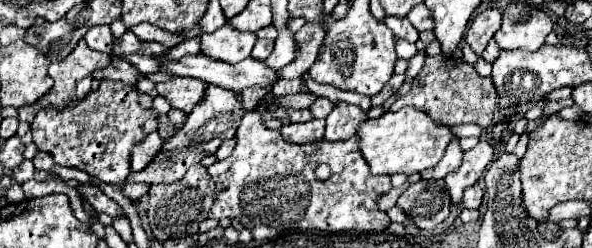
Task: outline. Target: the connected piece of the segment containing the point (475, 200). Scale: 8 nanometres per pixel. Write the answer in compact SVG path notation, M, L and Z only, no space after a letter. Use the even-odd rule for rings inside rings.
M479 184L471 186L465 190L465 196L463 196L463 206L469 208L469 210L477 210L481 206L481 198L483 198L483 190Z

